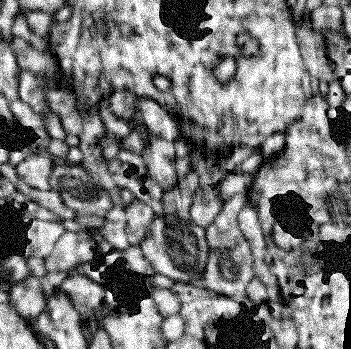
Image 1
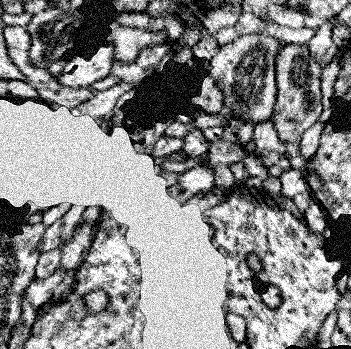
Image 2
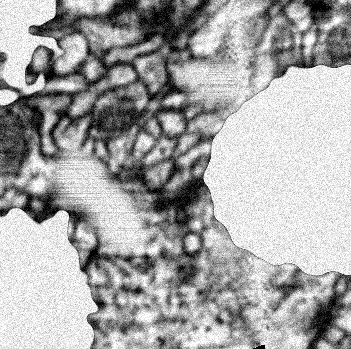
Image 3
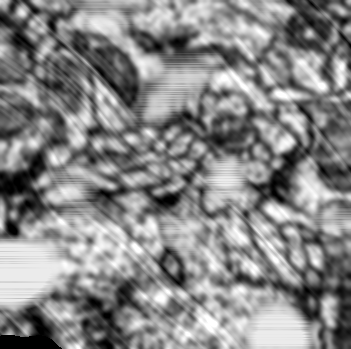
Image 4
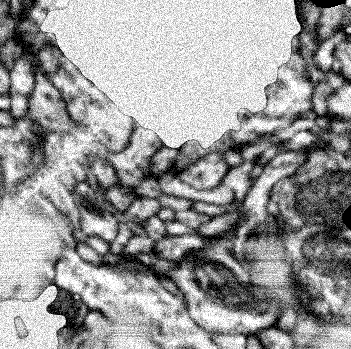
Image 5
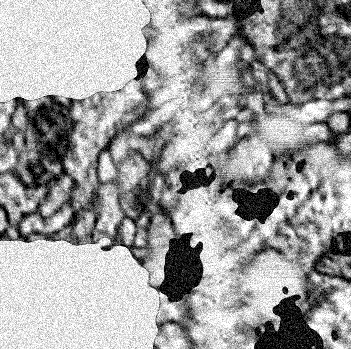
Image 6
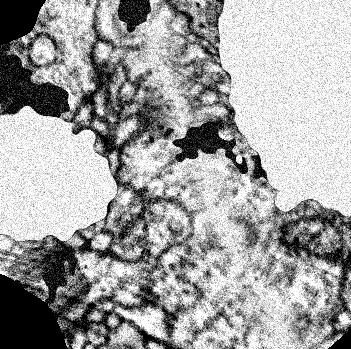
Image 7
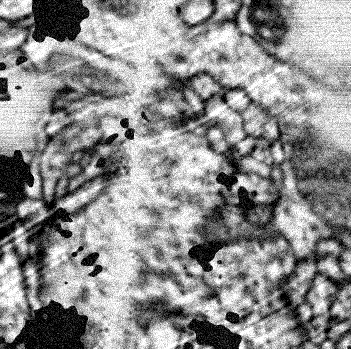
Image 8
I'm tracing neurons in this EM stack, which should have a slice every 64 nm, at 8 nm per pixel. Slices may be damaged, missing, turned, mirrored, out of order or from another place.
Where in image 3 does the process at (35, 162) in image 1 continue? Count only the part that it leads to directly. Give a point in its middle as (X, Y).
(69, 136)

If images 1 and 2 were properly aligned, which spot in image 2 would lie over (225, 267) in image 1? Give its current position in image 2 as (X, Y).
(291, 75)

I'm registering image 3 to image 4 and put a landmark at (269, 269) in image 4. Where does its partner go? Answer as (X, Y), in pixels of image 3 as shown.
(89, 263)

